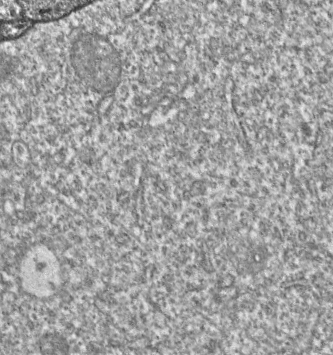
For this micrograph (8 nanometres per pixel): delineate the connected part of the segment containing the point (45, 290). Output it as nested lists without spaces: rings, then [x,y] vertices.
[[[47,245],[30,246],[19,261],[18,282],[20,288],[33,297],[53,297],[61,291],[64,284],[60,259]]]

